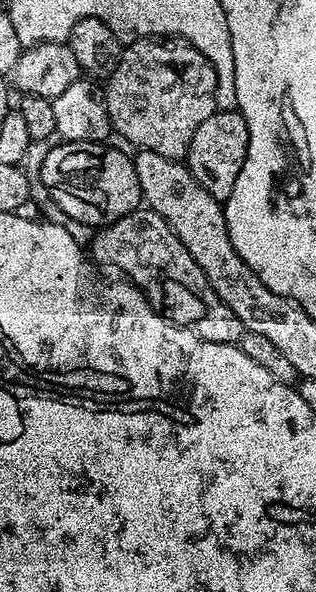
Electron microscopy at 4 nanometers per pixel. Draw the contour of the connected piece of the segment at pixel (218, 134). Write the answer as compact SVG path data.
M216 110L193 134L193 142L185 157L188 170L195 175L195 180L214 200L225 202L233 190L233 182L237 182L237 174L241 174L241 166L247 157L247 147L253 138L253 132L247 129L248 117L238 110Z

